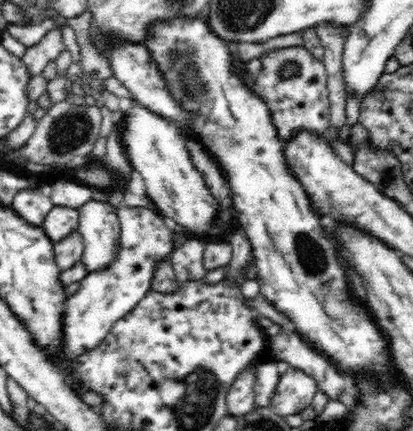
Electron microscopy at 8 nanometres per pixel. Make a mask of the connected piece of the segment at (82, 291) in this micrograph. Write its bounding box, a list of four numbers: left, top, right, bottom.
[65,207,173,356]

